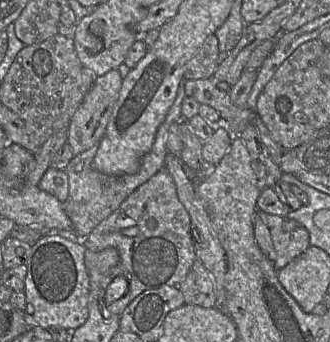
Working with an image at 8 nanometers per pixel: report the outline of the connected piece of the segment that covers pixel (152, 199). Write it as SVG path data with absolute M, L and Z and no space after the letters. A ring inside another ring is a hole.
M166 168L161 169L148 181L136 188L105 220L98 224L81 243L92 252L106 248L115 248L119 252L124 276L128 282L128 291L120 299L106 306L106 310L120 316L126 307L141 293L160 287L177 287L188 275L197 260L191 235L191 218L178 198L175 182ZM138 226L139 232L134 237L122 233L122 229Z

